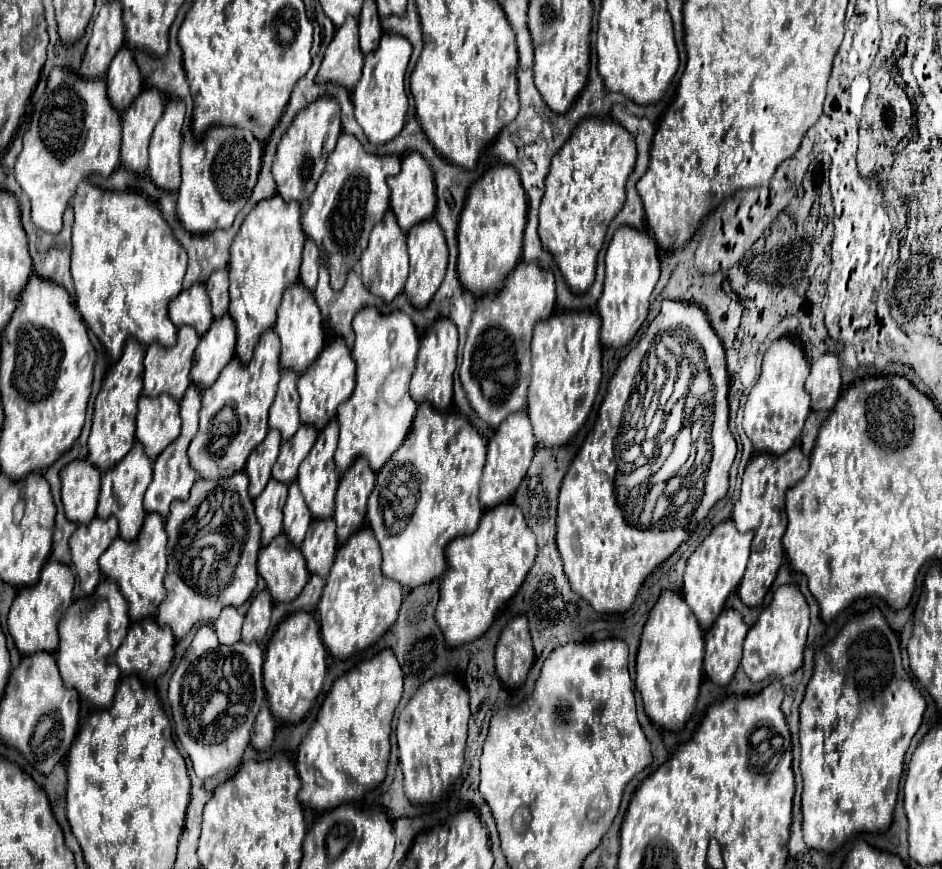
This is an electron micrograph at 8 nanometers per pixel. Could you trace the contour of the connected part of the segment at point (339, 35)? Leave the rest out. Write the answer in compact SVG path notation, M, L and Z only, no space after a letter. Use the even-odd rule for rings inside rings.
M348 16L326 48L324 62L318 72L318 82L336 82L346 90L352 90L360 80L364 54L358 44L358 20Z

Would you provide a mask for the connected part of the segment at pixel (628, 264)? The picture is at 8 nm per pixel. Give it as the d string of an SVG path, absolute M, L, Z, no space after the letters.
M620 226L614 232L606 252L604 292L598 300L598 312L602 316L600 340L604 346L622 348L636 336L638 328L648 316L650 294L658 278L660 278L660 260L656 242L646 232L640 232L632 226Z

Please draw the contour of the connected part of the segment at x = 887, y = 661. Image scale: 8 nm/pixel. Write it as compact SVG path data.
M870 608L868 612L860 614L860 618L850 620L838 634L838 638L822 648L820 652L816 652L814 656L814 672L812 678L806 686L804 692L804 700L800 704L800 770L802 770L802 778L804 778L804 792L802 792L802 830L804 830L804 842L814 848L814 850L822 850L822 852L836 852L850 836L858 834L858 832L884 832L888 830L890 822L892 822L892 814L894 814L894 806L896 806L896 798L898 798L898 782L904 770L904 756L906 750L910 746L912 736L918 732L920 722L922 722L922 714L924 714L926 702L922 698L922 694L912 686L910 678L906 676L904 668L902 668L902 660L900 660L900 644L898 644L898 636L892 632L892 628L888 626L886 618L882 616L882 612L878 608Z

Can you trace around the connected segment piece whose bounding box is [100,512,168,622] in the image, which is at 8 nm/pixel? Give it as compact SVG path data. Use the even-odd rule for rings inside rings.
M150 512L146 514L142 530L134 540L126 542L122 538L116 538L112 546L100 556L100 570L120 586L120 592L128 602L128 614L134 622L138 622L140 618L156 616L158 604L164 600L166 590L162 586L162 580L166 574L166 544L168 534L164 530L164 520L160 514Z

